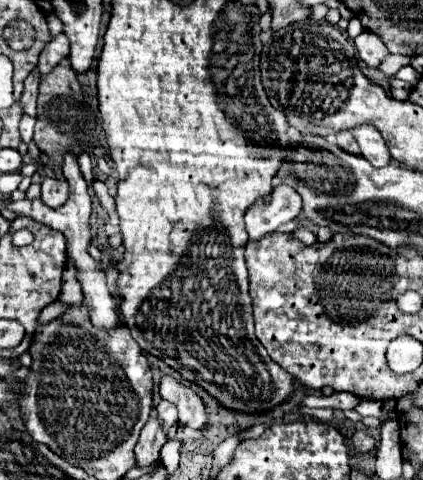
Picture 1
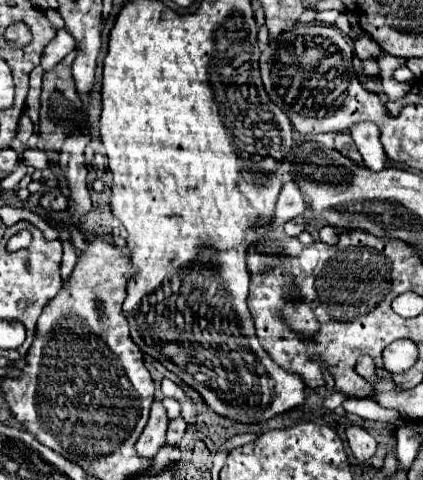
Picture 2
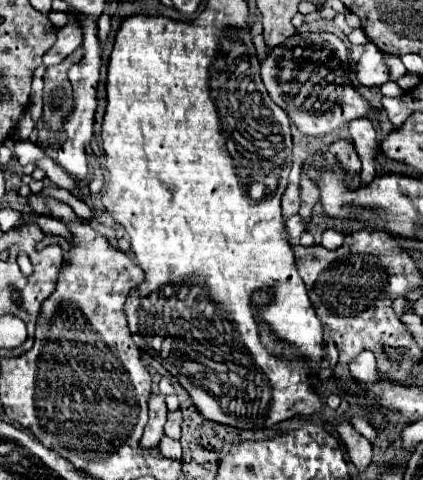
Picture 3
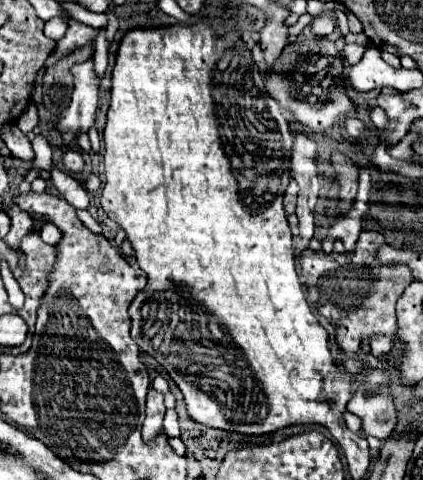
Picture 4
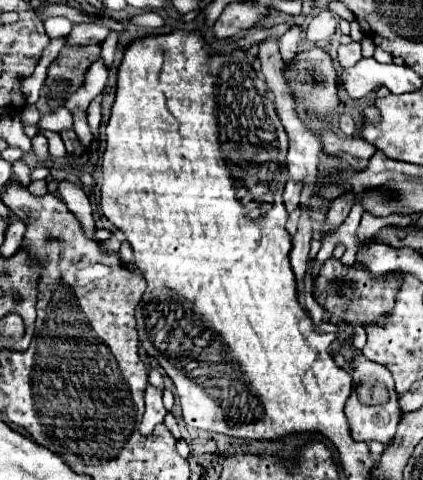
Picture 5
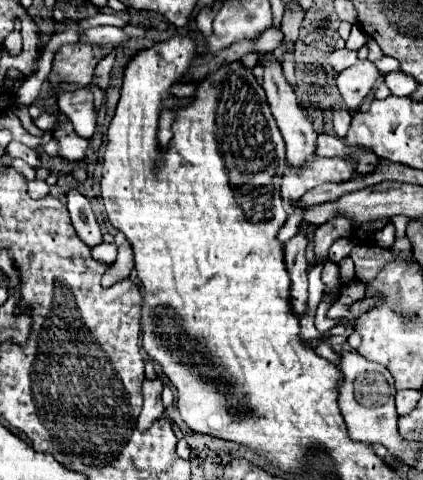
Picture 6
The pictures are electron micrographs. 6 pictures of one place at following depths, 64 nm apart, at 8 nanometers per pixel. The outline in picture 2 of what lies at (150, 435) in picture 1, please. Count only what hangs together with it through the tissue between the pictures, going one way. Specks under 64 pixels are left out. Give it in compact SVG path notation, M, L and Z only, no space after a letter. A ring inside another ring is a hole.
M154 402L150 410L150 420L140 440L136 442L136 452L142 458L154 458L160 452L160 448L166 444L166 428L168 428L166 410L160 402Z

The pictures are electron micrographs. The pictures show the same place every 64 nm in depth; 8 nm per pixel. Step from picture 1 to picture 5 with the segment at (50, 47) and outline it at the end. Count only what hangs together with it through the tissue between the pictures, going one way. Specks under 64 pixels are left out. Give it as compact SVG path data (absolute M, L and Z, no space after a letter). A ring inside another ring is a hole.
M74 24L72 32L66 36L64 46L78 46L78 44L100 44L108 36L108 28L98 24Z

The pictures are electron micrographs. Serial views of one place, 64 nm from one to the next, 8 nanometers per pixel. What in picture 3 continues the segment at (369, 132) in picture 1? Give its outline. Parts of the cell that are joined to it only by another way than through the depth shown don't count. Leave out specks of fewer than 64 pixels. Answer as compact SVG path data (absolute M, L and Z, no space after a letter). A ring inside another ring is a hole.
M360 118L360 120L350 122L350 136L352 136L356 152L362 160L360 176L364 182L368 182L368 180L372 180L372 176L376 176L376 158L380 154L378 130L374 128L374 124L370 120Z

